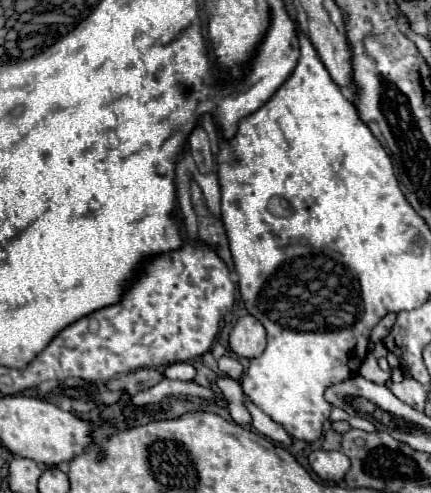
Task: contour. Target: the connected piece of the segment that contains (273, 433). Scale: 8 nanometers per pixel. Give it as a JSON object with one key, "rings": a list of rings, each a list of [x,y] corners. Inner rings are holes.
{"rings":[[[247,402],[247,408],[249,408],[249,412],[251,412],[251,418],[253,418],[253,426],[261,432],[261,434],[265,434],[265,436],[269,436],[271,440],[275,440],[275,442],[279,442],[279,444],[285,444],[285,446],[289,446],[291,444],[291,438],[289,438],[289,434],[277,424],[277,422],[273,422],[267,414],[263,414],[253,402]]]}

